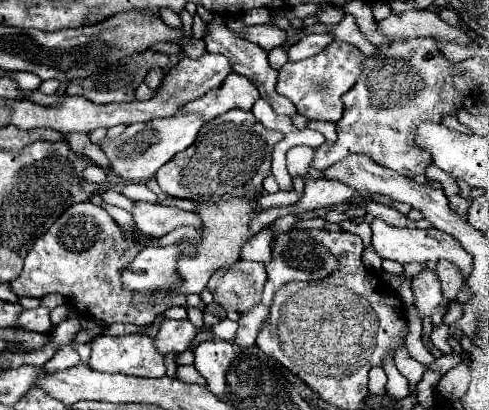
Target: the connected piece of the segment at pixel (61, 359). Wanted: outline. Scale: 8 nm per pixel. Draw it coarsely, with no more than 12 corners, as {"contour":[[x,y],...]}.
{"contour":[[71,346],[61,348],[43,366],[57,372],[79,362],[79,354]]}

